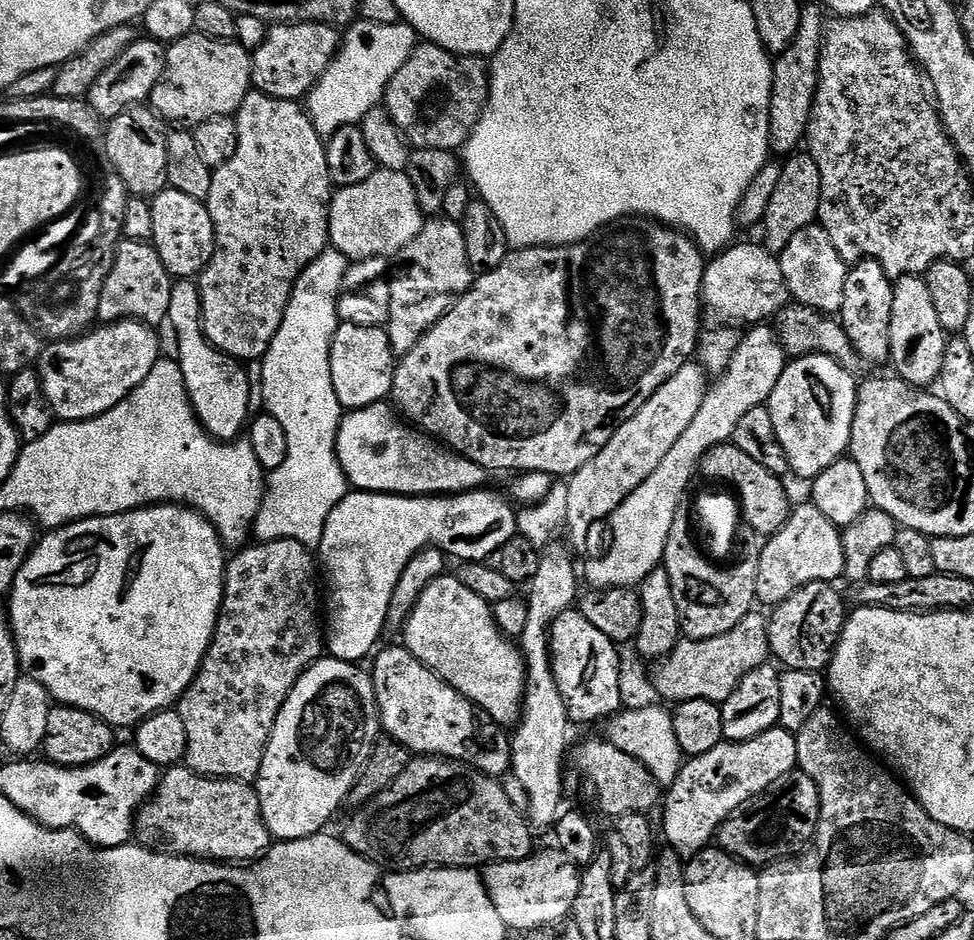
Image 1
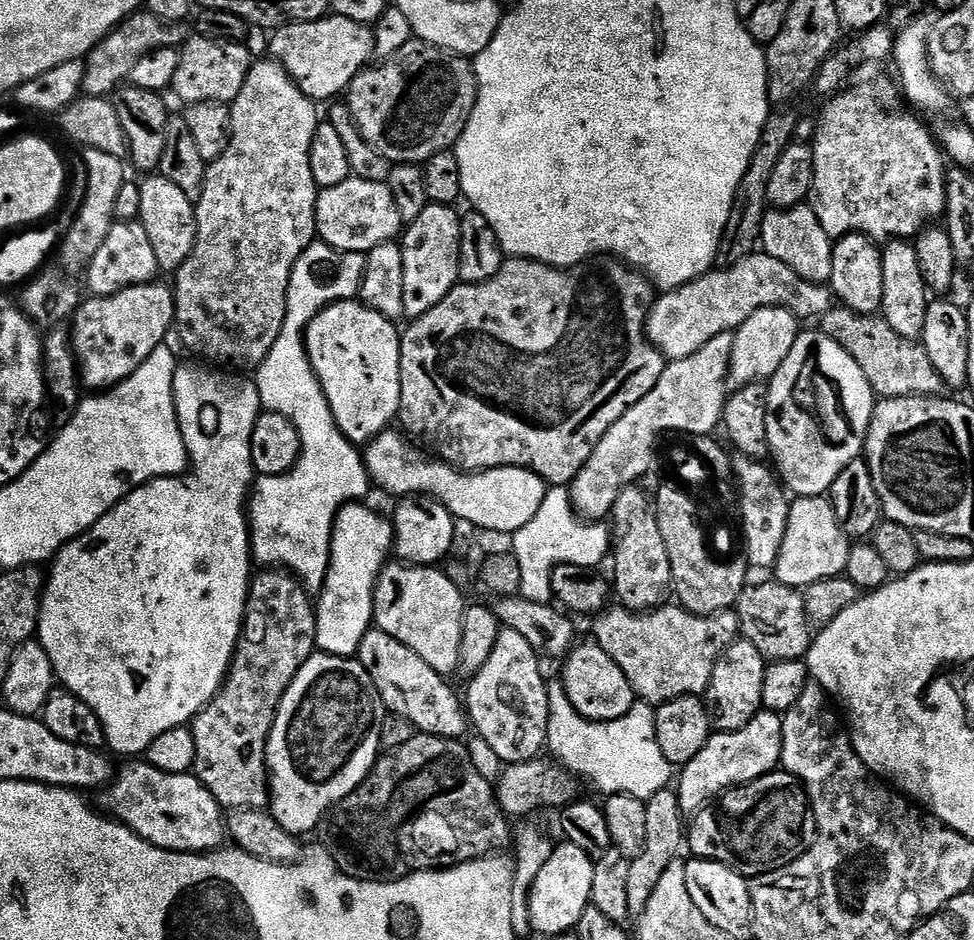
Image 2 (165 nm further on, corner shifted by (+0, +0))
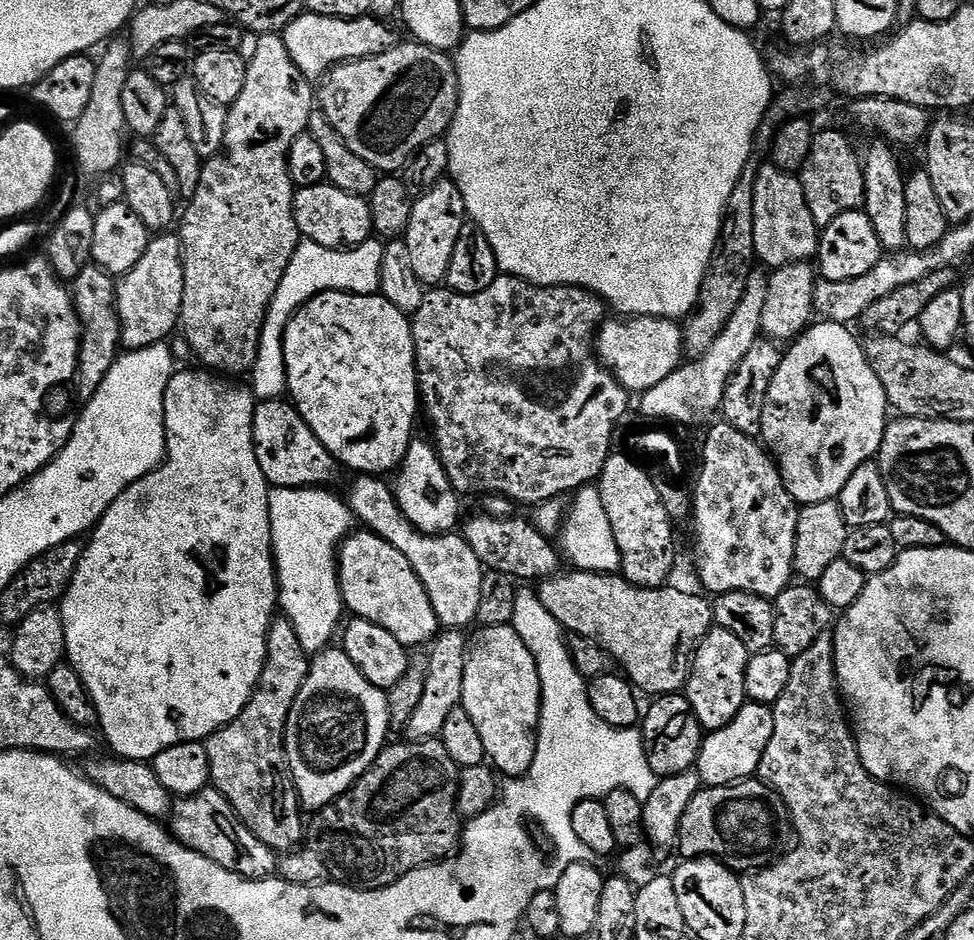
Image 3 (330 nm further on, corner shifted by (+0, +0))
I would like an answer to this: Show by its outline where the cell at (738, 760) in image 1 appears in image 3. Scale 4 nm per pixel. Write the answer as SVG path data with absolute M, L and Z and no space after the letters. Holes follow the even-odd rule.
M746 702L742 710L722 730L707 733L700 745L700 756L694 765L700 773L701 785L721 788L727 784L739 784L742 780L755 777L760 770L762 754L770 746L770 737L774 734L774 714L766 704Z

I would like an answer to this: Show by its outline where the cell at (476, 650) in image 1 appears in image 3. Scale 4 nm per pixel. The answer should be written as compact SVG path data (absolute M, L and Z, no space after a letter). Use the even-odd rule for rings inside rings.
M353 531L340 545L338 575L345 609L353 617L390 630L390 634L394 634L394 638L409 649L415 650L419 644L427 645L441 631L434 606L430 606L426 586L422 586L418 574L414 574L414 566L410 566L406 554L398 554L390 542L378 538L374 533Z

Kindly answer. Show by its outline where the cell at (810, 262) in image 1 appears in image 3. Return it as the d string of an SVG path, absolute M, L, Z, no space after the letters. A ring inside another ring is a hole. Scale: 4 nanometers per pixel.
M771 162L765 164L765 168L757 171L754 186L756 259L761 265L769 264L764 266L772 270L811 261L820 250L821 229L816 227L810 206L806 206L806 194L799 175L777 168Z

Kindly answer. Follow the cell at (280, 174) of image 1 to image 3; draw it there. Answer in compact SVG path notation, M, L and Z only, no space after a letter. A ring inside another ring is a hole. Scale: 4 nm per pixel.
M265 32L257 35L256 49L248 60L246 70L246 86L242 86L242 94L238 94L236 101L227 109L228 121L226 122L226 134L224 135L224 147L218 156L211 157L205 163L202 170L202 182L198 182L198 190L187 201L188 209L183 209L182 223L178 228L182 254L184 255L184 301L180 311L179 327L184 328L184 336L192 347L192 352L201 360L205 369L216 374L223 374L228 378L240 378L243 374L251 373L254 362L258 358L258 346L262 338L262 326L266 322L266 314L270 302L274 298L274 290L278 290L278 282L282 282L282 274L286 274L286 266L290 266L290 258L294 258L294 250L300 245L301 235L298 230L298 222L294 218L294 198L297 189L292 183L288 173L288 155L290 146L294 146L294 138L308 131L308 119L314 110L314 88L308 79L294 66L290 58L290 50L286 50L286 42L283 35L275 32Z

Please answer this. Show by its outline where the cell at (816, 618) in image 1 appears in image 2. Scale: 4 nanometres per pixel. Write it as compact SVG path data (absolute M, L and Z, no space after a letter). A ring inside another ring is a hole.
M752 582L745 587L734 611L740 619L741 637L754 642L765 661L804 660L807 657L808 647L814 639L814 628L808 622L803 591L775 582Z

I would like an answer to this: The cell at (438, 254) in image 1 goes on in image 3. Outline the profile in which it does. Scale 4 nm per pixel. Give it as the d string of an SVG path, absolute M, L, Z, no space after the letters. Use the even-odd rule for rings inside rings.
M450 178L438 182L429 192L415 197L410 214L410 226L402 238L406 246L410 246L414 274L418 274L418 278L425 286L440 286L447 281L450 257L454 255L454 242L458 242L458 234L462 234L464 223L464 199L458 186Z

